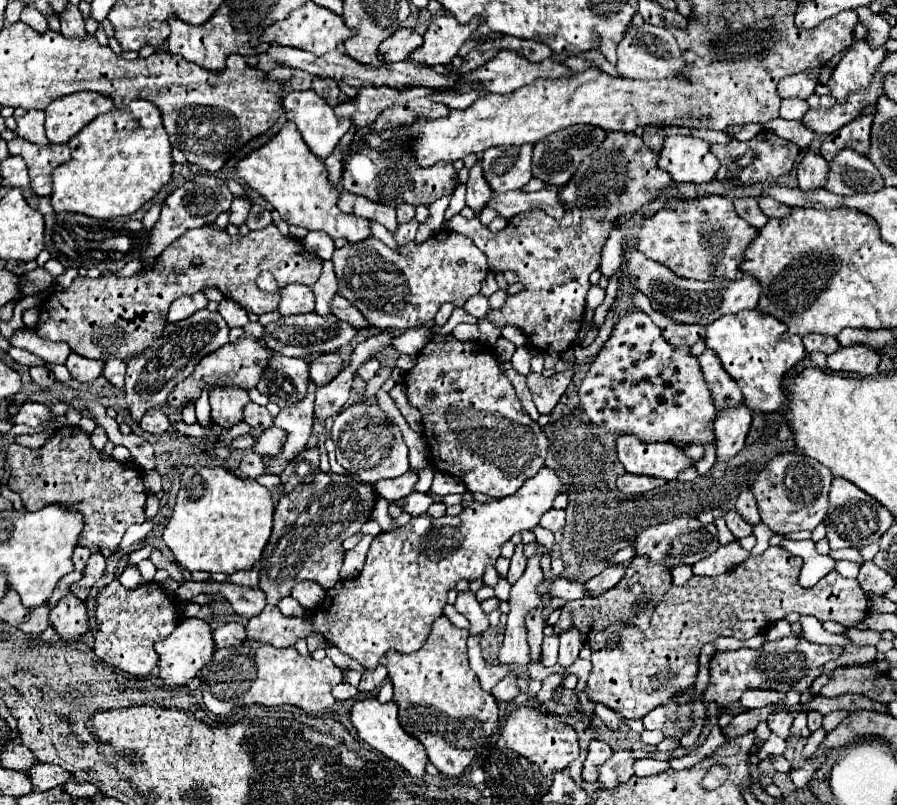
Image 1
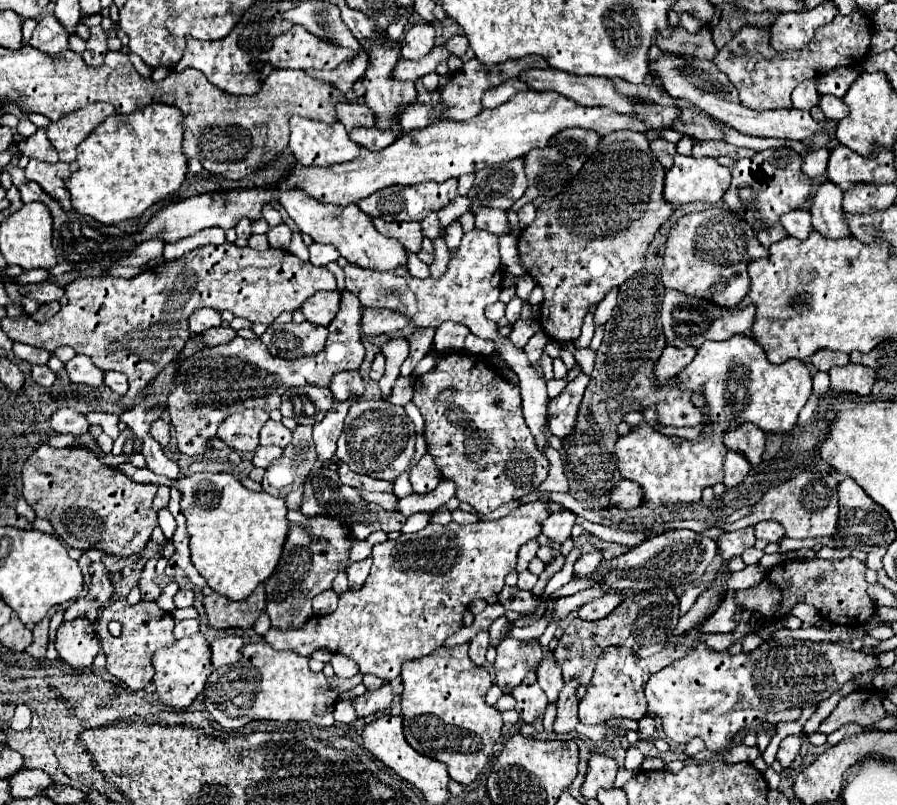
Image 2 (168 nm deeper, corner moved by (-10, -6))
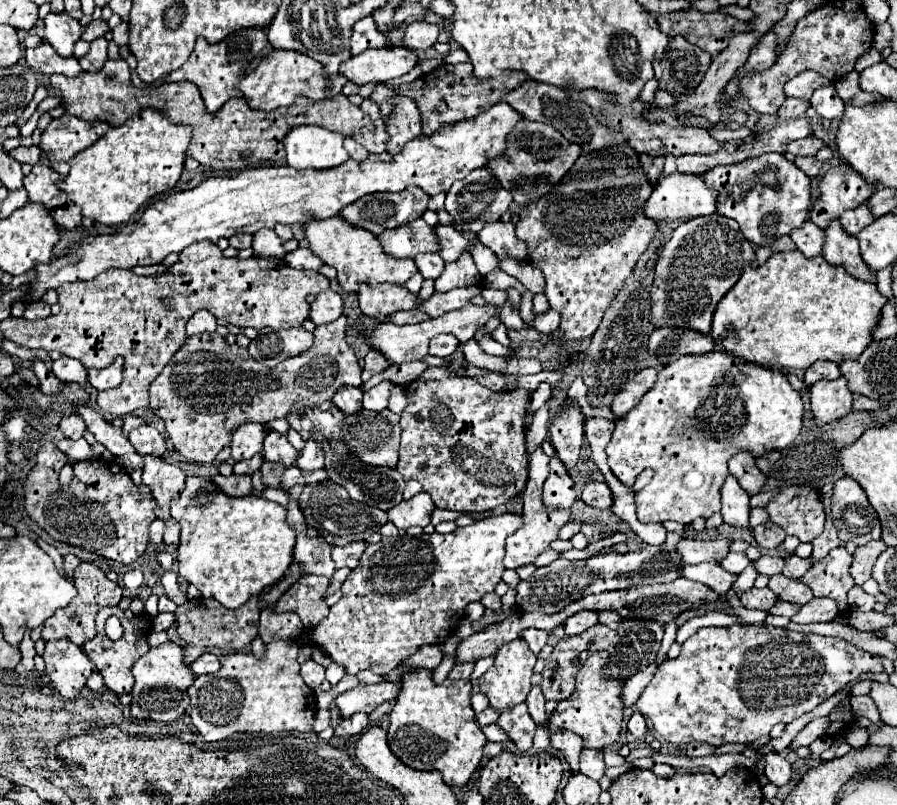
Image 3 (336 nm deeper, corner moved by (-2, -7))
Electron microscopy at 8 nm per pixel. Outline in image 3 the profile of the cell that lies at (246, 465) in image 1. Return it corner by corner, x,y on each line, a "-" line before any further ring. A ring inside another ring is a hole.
217,474
213,482
217,484
217,488
221,488
229,496
245,496
245,494
251,494
253,490
249,474
239,474
239,476
237,474
231,474
231,476

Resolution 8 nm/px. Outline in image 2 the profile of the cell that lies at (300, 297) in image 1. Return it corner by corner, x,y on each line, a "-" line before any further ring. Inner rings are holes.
319,291
301,305
301,311
307,317
307,321
327,327
339,311
339,301
341,301
339,291

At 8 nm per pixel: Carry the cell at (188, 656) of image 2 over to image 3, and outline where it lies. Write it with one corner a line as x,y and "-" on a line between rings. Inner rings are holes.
165,642
157,648
149,648
147,654
143,654
135,666
133,666
135,686
133,686
133,702
129,706
131,716
137,720
149,718
157,722
173,722
179,716
185,714
189,706
189,694
187,688
193,684
195,676
183,660
183,646
175,642

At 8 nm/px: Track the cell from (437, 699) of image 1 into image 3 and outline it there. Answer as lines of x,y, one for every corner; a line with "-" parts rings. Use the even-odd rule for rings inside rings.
425,668
417,670
417,674
405,674
389,720
387,740
397,758
417,770
439,770
447,786
465,786
483,758
487,738
471,708
469,680
445,680
443,684
435,684
433,672

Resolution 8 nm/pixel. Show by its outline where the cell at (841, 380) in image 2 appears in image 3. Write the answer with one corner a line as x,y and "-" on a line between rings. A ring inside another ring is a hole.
841,376
833,382
815,382
809,388
809,394
811,394
811,410
819,426
845,416
853,404
849,384

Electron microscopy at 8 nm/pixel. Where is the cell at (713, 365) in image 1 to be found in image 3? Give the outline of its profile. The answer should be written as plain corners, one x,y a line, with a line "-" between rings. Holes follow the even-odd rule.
737,452
729,460
729,472
739,480
739,484
747,490
747,494
757,494
765,484
765,474
757,468
753,454

